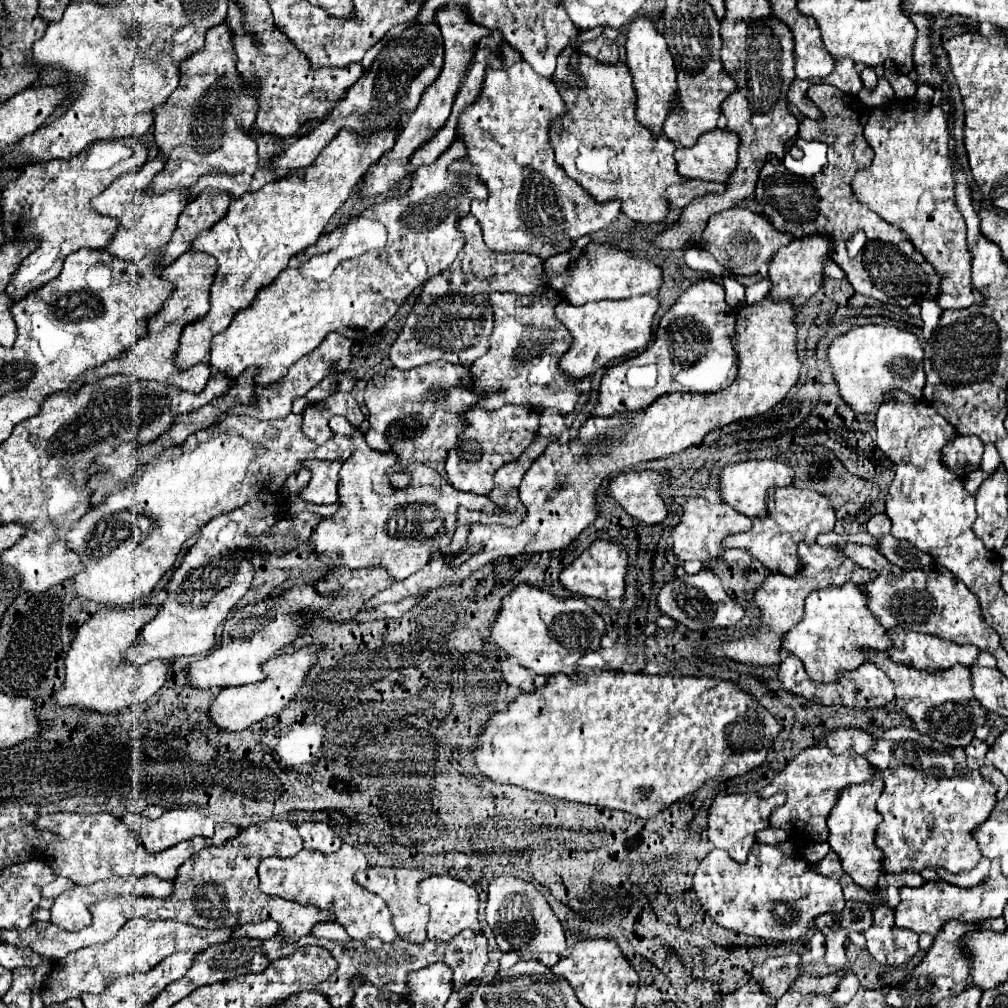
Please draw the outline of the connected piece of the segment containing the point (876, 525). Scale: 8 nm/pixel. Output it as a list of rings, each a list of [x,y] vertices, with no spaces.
[[[876,514],[876,516],[872,516],[870,518],[870,522],[868,522],[868,532],[876,538],[880,538],[880,536],[884,536],[884,534],[888,534],[890,532],[890,520],[884,516],[884,514]]]

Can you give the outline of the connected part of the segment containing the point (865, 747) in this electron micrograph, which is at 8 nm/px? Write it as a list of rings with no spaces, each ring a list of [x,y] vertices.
[[[858,728],[834,730],[824,738],[824,744],[828,744],[836,754],[844,754],[846,750],[854,750],[856,754],[866,754],[874,742],[876,740],[868,732]]]

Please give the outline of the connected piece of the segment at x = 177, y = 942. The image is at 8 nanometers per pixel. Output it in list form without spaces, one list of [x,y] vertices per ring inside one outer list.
[[[148,918],[128,920],[120,928],[114,940],[84,950],[76,950],[68,954],[64,960],[56,960],[52,964],[52,972],[48,974],[48,978],[40,988],[40,998],[44,1006],[50,1006],[50,1004],[60,1004],[68,998],[80,998],[82,994],[100,994],[108,984],[112,984],[120,976],[148,972],[174,952],[202,952],[212,944],[230,940],[230,932],[232,928],[208,930],[182,924],[178,920],[148,920]]]

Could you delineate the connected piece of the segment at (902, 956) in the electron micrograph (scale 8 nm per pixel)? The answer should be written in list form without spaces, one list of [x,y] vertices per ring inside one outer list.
[[[872,906],[874,924],[864,932],[866,948],[880,964],[900,966],[918,952],[918,934],[896,928],[894,910],[890,906]]]

